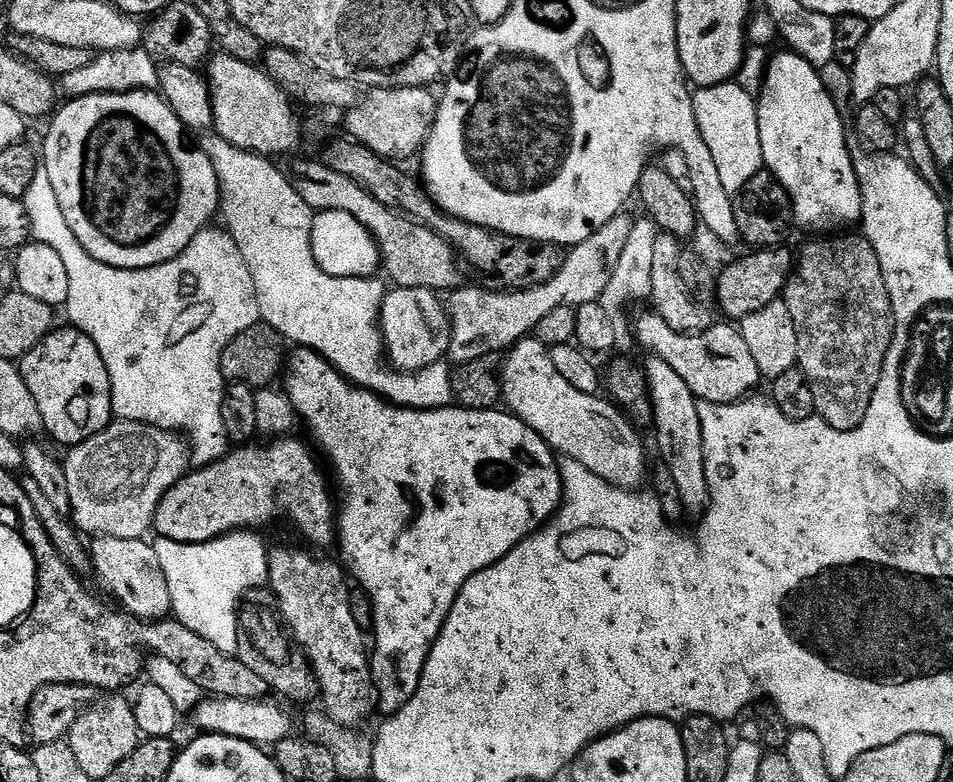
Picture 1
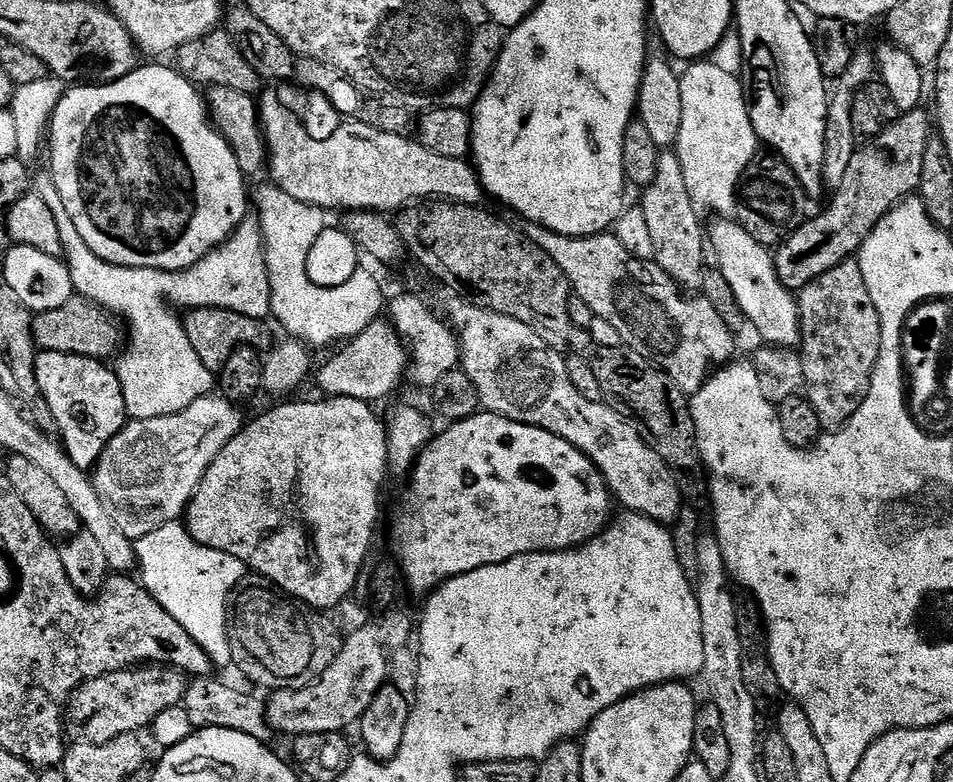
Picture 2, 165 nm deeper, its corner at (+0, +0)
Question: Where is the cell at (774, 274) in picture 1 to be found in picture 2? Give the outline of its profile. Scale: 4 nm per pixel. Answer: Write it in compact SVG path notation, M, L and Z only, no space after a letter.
M921 106L899 113L896 120L883 125L875 138L857 147L846 169L846 178L842 178L842 186L834 189L836 197L829 202L828 209L817 216L815 213L775 249L776 273L782 286L799 290L826 274L826 270L834 270L834 266L855 257L886 213L919 189L922 158L934 134L934 120L926 108Z

